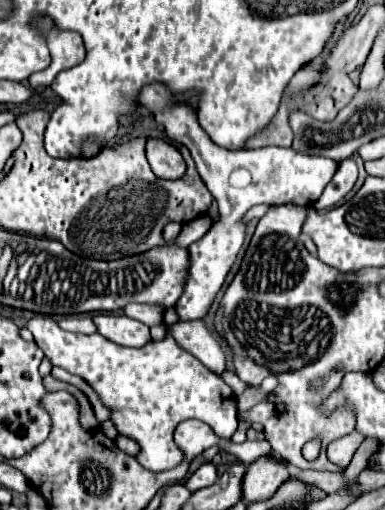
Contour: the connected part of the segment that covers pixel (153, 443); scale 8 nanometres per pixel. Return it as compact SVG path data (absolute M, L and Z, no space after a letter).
M43 314L28 320L26 328L34 334L34 340L52 366L80 376L94 388L100 402L110 410L110 420L118 434L138 442L140 452L136 460L152 472L170 470L184 460L184 452L172 440L178 422L198 418L224 440L230 440L238 428L232 388L196 356L182 350L170 332L162 340L150 340L142 348L128 348L106 340L98 332L86 336L60 330L50 316Z

